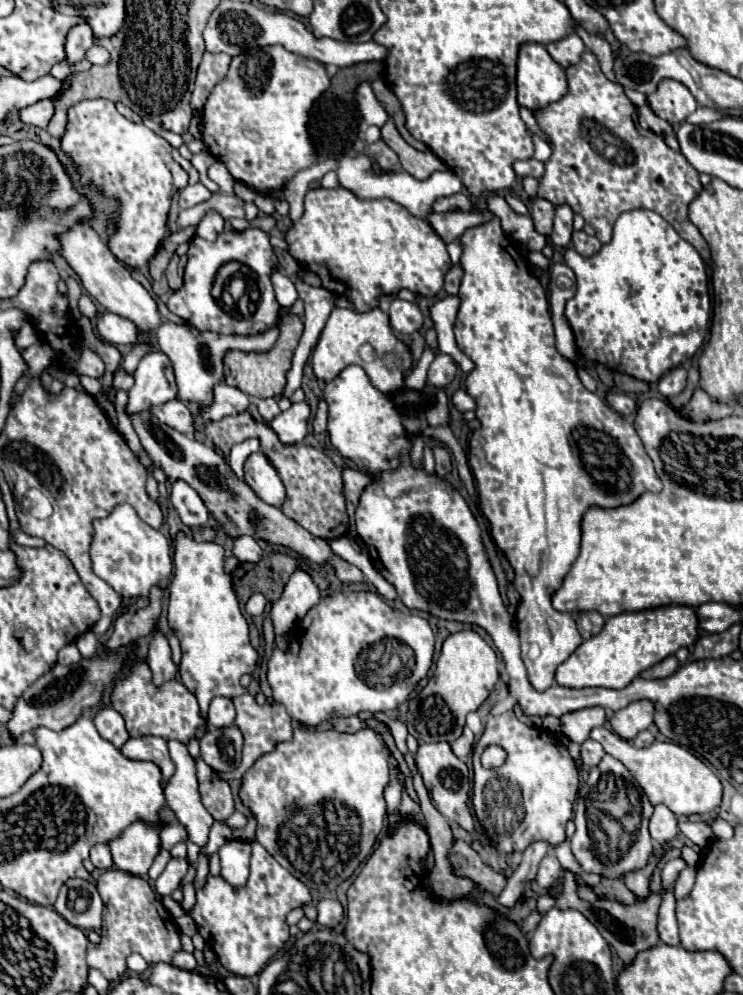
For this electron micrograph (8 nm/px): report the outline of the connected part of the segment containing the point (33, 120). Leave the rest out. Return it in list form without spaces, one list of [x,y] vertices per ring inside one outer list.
[[[40,100],[20,112],[20,118],[24,124],[32,124],[38,128],[46,128],[48,122],[52,120],[52,116],[54,116],[52,100]]]

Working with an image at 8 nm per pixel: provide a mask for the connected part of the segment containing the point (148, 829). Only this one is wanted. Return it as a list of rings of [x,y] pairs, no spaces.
[[[168,806],[160,808],[158,816],[156,822],[132,822],[120,836],[108,842],[116,868],[146,878],[148,868],[160,852],[160,828],[176,822],[176,814]]]

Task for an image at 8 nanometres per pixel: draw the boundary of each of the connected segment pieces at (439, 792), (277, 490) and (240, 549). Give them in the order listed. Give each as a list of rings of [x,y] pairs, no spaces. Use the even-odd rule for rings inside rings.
[[[436,742],[436,744],[420,744],[418,752],[414,756],[416,768],[424,778],[424,784],[430,792],[432,804],[436,810],[446,818],[456,824],[460,824],[464,830],[474,832],[474,816],[468,810],[468,798],[470,798],[470,778],[468,778],[468,768],[462,760],[458,760],[450,748],[448,742]]]
[[[260,450],[256,454],[252,454],[246,464],[244,464],[244,480],[246,484],[250,484],[250,488],[254,488],[254,492],[258,492],[258,496],[272,506],[282,506],[286,500],[286,488],[276,472],[276,468],[272,466],[272,462],[268,460],[268,456]]]
[[[240,536],[238,540],[234,540],[234,556],[240,562],[260,562],[262,558],[262,550],[256,544],[254,538],[250,536]]]

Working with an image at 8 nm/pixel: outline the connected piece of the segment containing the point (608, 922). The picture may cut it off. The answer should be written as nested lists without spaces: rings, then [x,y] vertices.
[[[570,872],[564,874],[564,888],[560,892],[560,896],[556,898],[556,908],[560,910],[568,910],[574,908],[578,912],[582,912],[596,928],[598,932],[604,936],[604,940],[616,950],[618,958],[628,966],[634,962],[638,952],[644,952],[652,946],[656,946],[658,940],[658,932],[656,932],[656,920],[658,920],[658,900],[660,896],[650,894],[650,898],[646,902],[636,902],[634,906],[622,906],[618,902],[610,902],[610,900],[598,900],[598,902],[586,902],[578,896],[576,886],[574,886],[574,876]]]

